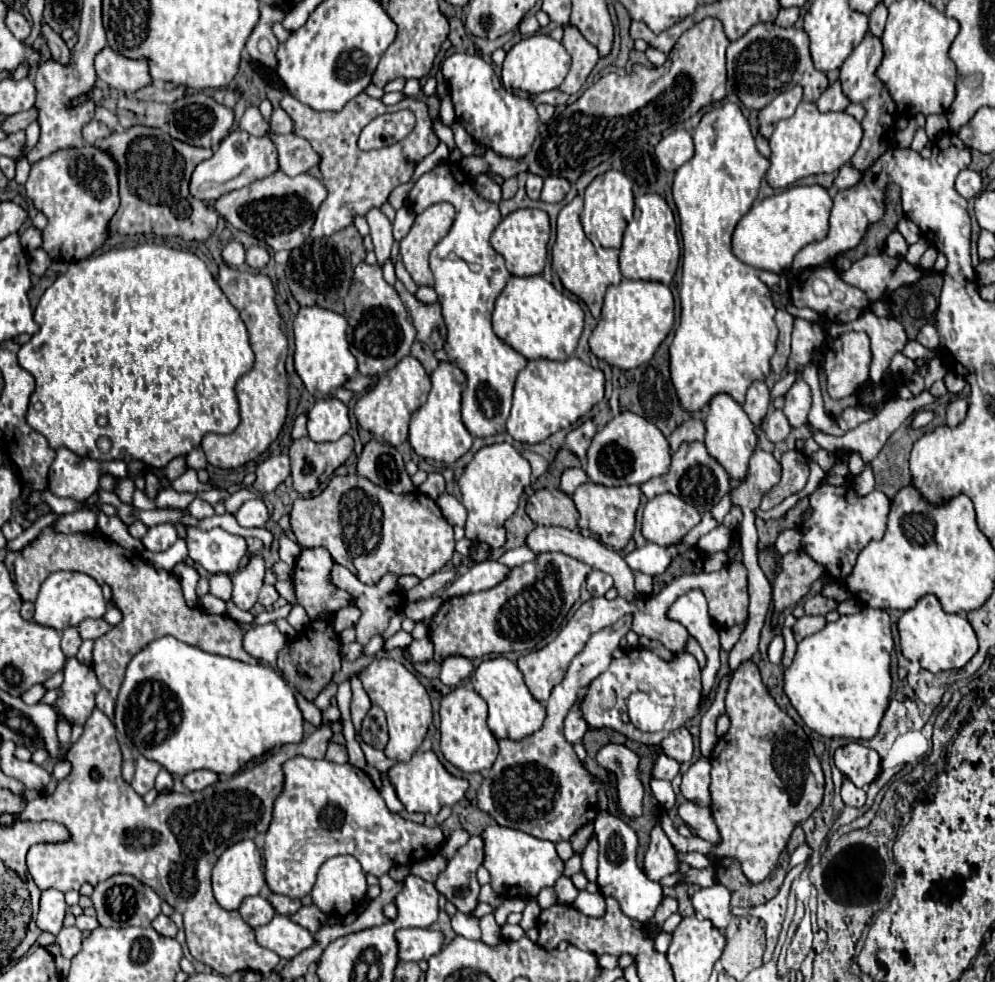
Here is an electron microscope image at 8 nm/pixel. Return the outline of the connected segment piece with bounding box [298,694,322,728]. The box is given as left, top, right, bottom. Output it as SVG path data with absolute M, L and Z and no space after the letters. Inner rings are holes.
M298 694L298 706L300 706L302 716L304 716L306 722L310 722L310 724L316 726L316 728L322 724L322 712L320 712L314 704L310 704L304 696L300 696L300 694Z

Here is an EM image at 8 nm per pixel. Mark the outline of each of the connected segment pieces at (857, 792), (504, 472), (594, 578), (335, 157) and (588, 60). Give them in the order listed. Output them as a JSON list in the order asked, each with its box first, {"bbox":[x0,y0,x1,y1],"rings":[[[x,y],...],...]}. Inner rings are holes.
[{"bbox":[842,780,866,808],"rings":[[[844,780],[842,784],[842,800],[850,808],[862,808],[866,802],[866,792],[858,786],[854,786],[850,780]]]},{"bbox":[458,444,532,550],"rings":[[[490,444],[480,448],[470,464],[464,468],[458,486],[462,492],[462,504],[468,510],[466,538],[472,542],[486,542],[492,550],[506,542],[504,522],[516,512],[518,500],[526,486],[532,482],[532,472],[528,460],[510,444]]]},{"bbox":[586,570,612,596],"rings":[[[592,570],[586,582],[588,582],[586,588],[592,596],[602,596],[602,594],[606,594],[606,590],[612,588],[612,578],[604,572],[598,572],[598,570]]]},{"bbox":[280,92,438,238],"rings":[[[362,92],[350,100],[340,112],[316,112],[310,106],[298,102],[294,96],[286,94],[282,98],[280,106],[294,120],[294,134],[306,138],[312,144],[312,148],[322,156],[320,172],[322,172],[322,182],[328,190],[328,196],[318,210],[316,222],[310,232],[312,238],[332,236],[336,230],[350,226],[354,214],[364,216],[372,206],[380,208],[396,186],[408,182],[412,178],[414,164],[410,164],[406,160],[420,162],[424,156],[428,156],[438,146],[438,138],[432,132],[432,120],[428,116],[428,106],[416,98],[404,98],[402,102],[394,104],[394,106],[384,106],[380,100],[370,98],[365,92]],[[404,109],[412,110],[416,114],[416,126],[408,134],[406,140],[380,148],[380,150],[362,152],[358,148],[357,141],[362,129],[374,118]]]},{"bbox":[560,26,600,94],"rings":[[[564,26],[562,46],[572,56],[572,66],[570,66],[566,80],[562,82],[560,90],[566,94],[574,94],[582,88],[582,84],[586,82],[588,74],[592,72],[592,68],[596,66],[600,56],[598,56],[598,50],[586,42],[586,38],[580,34],[580,30],[576,30],[576,26]]]}]

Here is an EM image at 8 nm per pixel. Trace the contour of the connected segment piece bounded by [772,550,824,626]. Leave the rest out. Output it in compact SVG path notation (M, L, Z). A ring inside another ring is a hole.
M804 550L790 552L782 558L782 570L774 580L774 614L772 626L778 624L778 616L798 604L802 596L806 596L812 584L822 576L822 566L812 562Z

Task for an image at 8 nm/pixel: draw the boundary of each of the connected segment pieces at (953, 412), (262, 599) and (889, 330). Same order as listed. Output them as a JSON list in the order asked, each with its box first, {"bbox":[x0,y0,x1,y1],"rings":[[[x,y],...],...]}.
[{"bbox":[946,398,968,428],"rings":[[[956,398],[956,400],[948,402],[948,406],[946,406],[946,424],[950,428],[960,424],[966,416],[966,410],[968,410],[968,402],[964,398]]]},{"bbox":[258,586,278,608],"rings":[[[262,586],[260,590],[260,596],[258,596],[258,602],[264,606],[264,608],[272,608],[272,604],[278,600],[278,592],[274,586]]]},{"bbox":[828,310,906,382],"rings":[[[866,310],[856,320],[846,324],[832,324],[828,334],[840,336],[842,332],[850,330],[862,330],[868,334],[872,342],[872,364],[870,364],[870,382],[882,382],[884,370],[890,366],[890,360],[896,352],[900,352],[906,344],[906,332],[900,322],[894,318],[878,318],[874,312]]]}]

